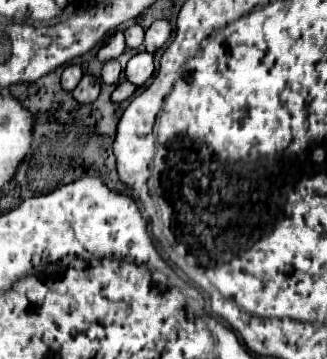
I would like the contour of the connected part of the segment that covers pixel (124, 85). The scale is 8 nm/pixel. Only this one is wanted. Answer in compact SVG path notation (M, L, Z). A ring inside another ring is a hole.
M121 80L121 82L117 82L117 86L115 86L113 94L111 94L111 102L119 104L119 102L127 100L135 90L137 90L137 86L133 86L133 84L127 82L127 80Z

